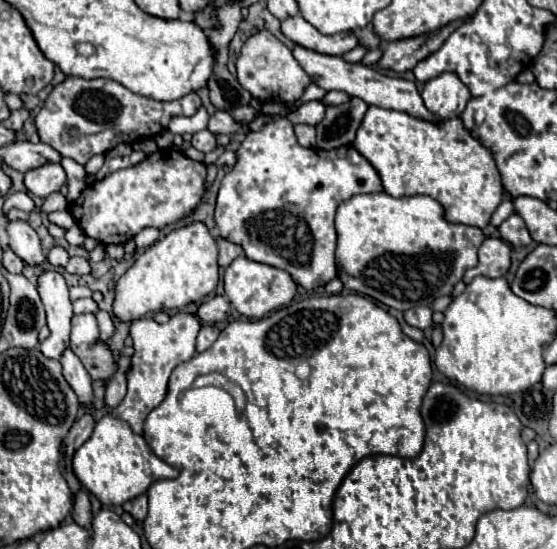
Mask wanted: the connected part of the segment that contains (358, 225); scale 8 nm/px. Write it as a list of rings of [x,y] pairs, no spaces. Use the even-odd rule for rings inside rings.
[[[384,191],[354,195],[340,203],[334,217],[336,225],[336,265],[344,289],[368,295],[388,307],[408,311],[420,305],[432,305],[434,299],[450,295],[468,267],[478,263],[478,247],[486,239],[478,227],[456,225],[444,219],[442,205],[428,195],[392,197]]]

